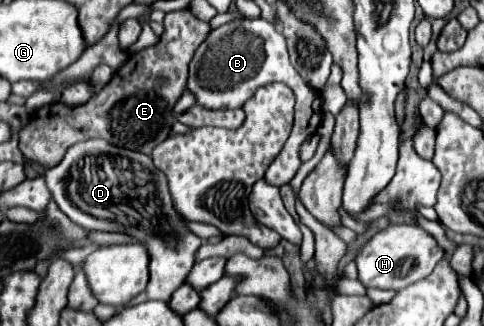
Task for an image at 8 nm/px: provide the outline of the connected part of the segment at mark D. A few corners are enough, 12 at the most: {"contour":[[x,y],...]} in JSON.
{"contour":[[87,140],[43,172],[59,208],[149,252],[129,304],[169,300],[201,238],[165,174]]}

